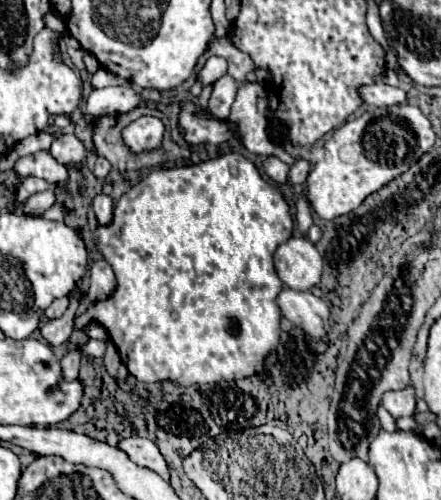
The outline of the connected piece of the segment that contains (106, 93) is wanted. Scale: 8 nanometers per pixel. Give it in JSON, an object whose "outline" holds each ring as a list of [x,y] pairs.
{"outline":[[[115,85],[115,87],[103,87],[93,89],[85,111],[93,117],[103,117],[111,113],[127,113],[135,109],[141,103],[141,95],[133,85]]]}

